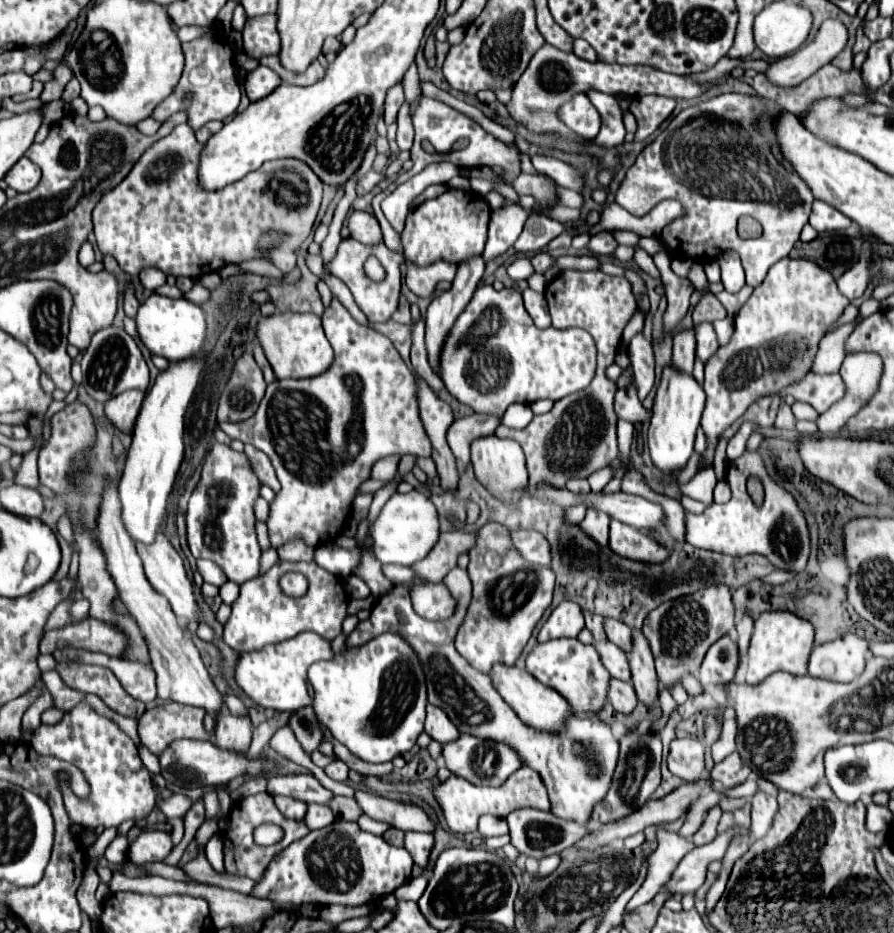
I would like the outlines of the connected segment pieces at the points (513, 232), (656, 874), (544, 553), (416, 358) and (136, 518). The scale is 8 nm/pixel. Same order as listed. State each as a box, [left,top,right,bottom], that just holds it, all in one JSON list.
[[482,206,530,260],[626,830,694,912],[512,530,550,566],[410,318,444,394],[118,356,198,544]]

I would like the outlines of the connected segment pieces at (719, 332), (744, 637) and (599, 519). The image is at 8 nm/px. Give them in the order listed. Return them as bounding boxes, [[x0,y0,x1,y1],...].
[[713,318,734,346],[736,616,754,662],[582,508,610,544]]

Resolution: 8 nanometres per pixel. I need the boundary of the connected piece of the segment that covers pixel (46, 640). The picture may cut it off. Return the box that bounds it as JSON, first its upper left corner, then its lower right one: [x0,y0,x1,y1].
[40,618,124,656]

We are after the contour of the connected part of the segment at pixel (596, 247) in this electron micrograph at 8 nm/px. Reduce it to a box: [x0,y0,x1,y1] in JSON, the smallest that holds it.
[588,232,616,256]

